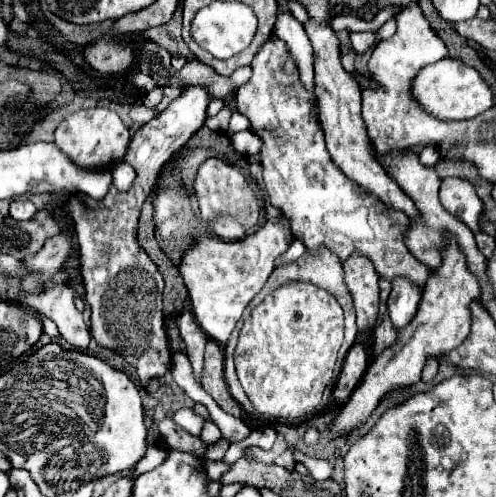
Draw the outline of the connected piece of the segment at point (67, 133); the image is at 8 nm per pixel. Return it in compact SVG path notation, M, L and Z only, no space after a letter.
M88 108L78 110L66 116L54 132L54 144L80 168L100 168L108 170L110 164L124 162L128 144L130 144L130 130L122 124L114 110L106 108Z

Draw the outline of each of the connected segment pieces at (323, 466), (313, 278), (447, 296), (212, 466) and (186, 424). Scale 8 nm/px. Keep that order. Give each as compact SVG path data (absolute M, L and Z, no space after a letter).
M292 450L292 456L294 456L296 462L300 462L300 464L304 464L304 466L308 468L308 474L310 474L314 480L326 480L326 478L332 476L332 466L330 466L328 462L324 462L324 460L310 458L310 456L306 456L306 454L300 452L300 450Z
M308 252L302 256L302 258L298 258L298 260L294 260L294 262L290 262L290 264L282 264L282 266L278 266L272 274L270 274L270 278L268 278L268 282L266 282L266 286L254 296L254 300L248 304L248 308L246 308L246 312L244 312L244 316L242 318L246 318L248 314L250 314L250 310L254 308L254 306L258 306L270 292L274 292L276 288L280 288L280 286L284 286L284 284L288 284L290 280L302 280L302 282L310 282L310 284L316 284L318 288L324 288L326 292L330 292L336 300L338 300L338 304L342 306L342 310L344 310L344 318L346 318L346 336L344 336L344 344L340 346L340 350L338 350L338 357L336 361L336 370L334 370L334 378L338 376L338 372L340 372L340 368L342 368L342 362L344 362L344 356L346 356L346 352L348 352L348 344L352 344L354 342L354 338L356 338L356 310L354 310L354 300L352 300L352 294L348 292L348 286L346 286L346 282L344 282L344 270L342 270L342 264L340 264L340 260L332 254L332 252L322 252L322 256L310 256Z
M448 238L448 244L442 250L442 258L444 258L442 268L436 268L434 276L428 278L428 282L426 282L424 296L420 300L414 324L410 324L410 328L404 328L402 332L398 332L396 344L392 348L384 350L376 358L376 362L370 364L370 368L364 374L364 378L360 380L358 388L352 392L348 402L342 406L340 416L332 424L334 438L350 432L352 428L358 428L370 416L370 412L376 408L376 404L382 400L382 396L386 392L390 392L392 388L398 388L398 386L410 386L410 384L418 382L424 360L428 356L438 358L440 354L458 348L464 342L464 338L468 336L468 332L470 332L468 306L474 298L478 298L478 280L474 280L474 276L470 276L470 270L466 268L464 258L458 252L458 246L452 238Z
M204 458L204 470L206 470L206 474L210 476L210 480L218 480L220 478L220 474L226 470L226 468L230 468L228 464L222 464L222 462L216 462L216 460L206 460Z
M180 408L172 414L172 420L174 424L178 424L180 428L184 428L188 434L192 436L200 436L202 432L202 416L198 416L192 408Z

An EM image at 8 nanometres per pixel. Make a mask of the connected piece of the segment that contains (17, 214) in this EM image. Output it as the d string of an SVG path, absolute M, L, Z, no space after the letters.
M16 198L10 204L10 216L16 220L30 220L36 214L34 204L28 198Z

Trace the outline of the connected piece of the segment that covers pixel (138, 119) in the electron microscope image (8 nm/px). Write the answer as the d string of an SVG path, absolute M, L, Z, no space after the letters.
M140 104L140 106L134 106L134 108L130 110L130 116L132 116L134 124L146 124L148 120L154 120L154 118L158 116L158 110Z

